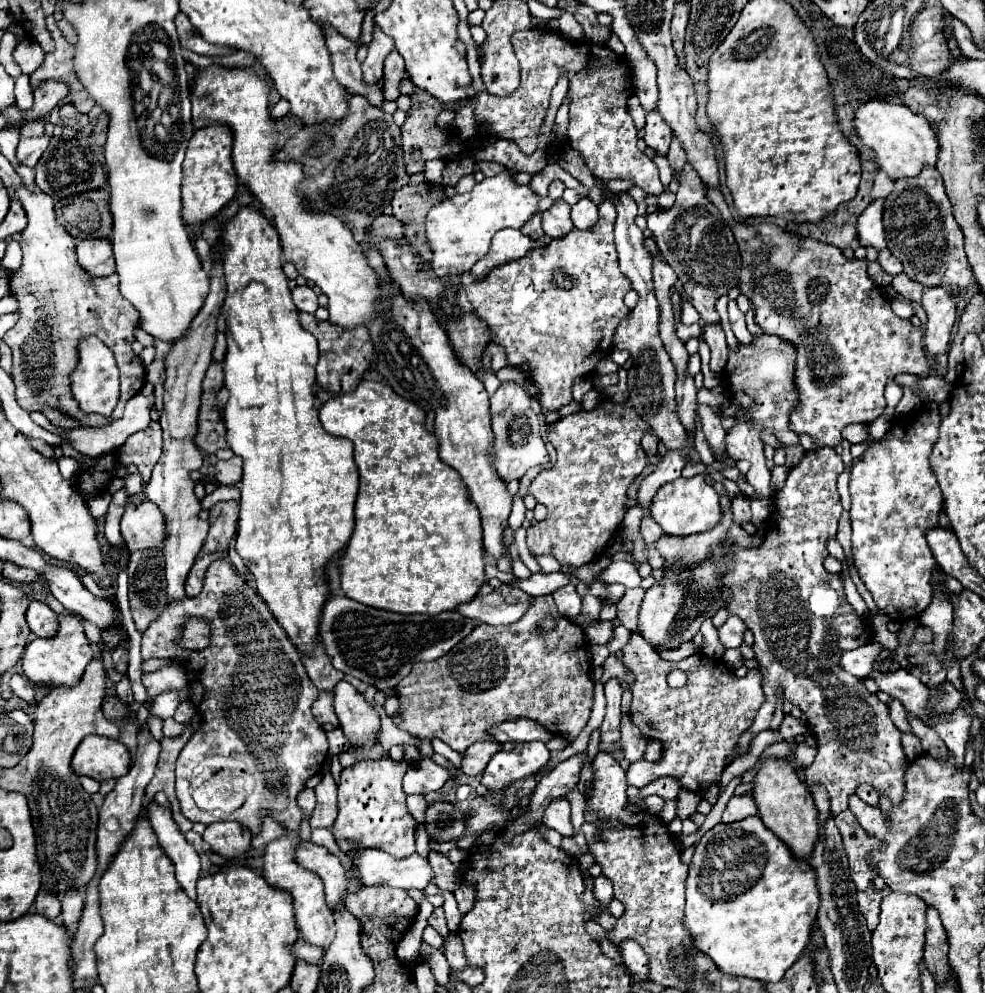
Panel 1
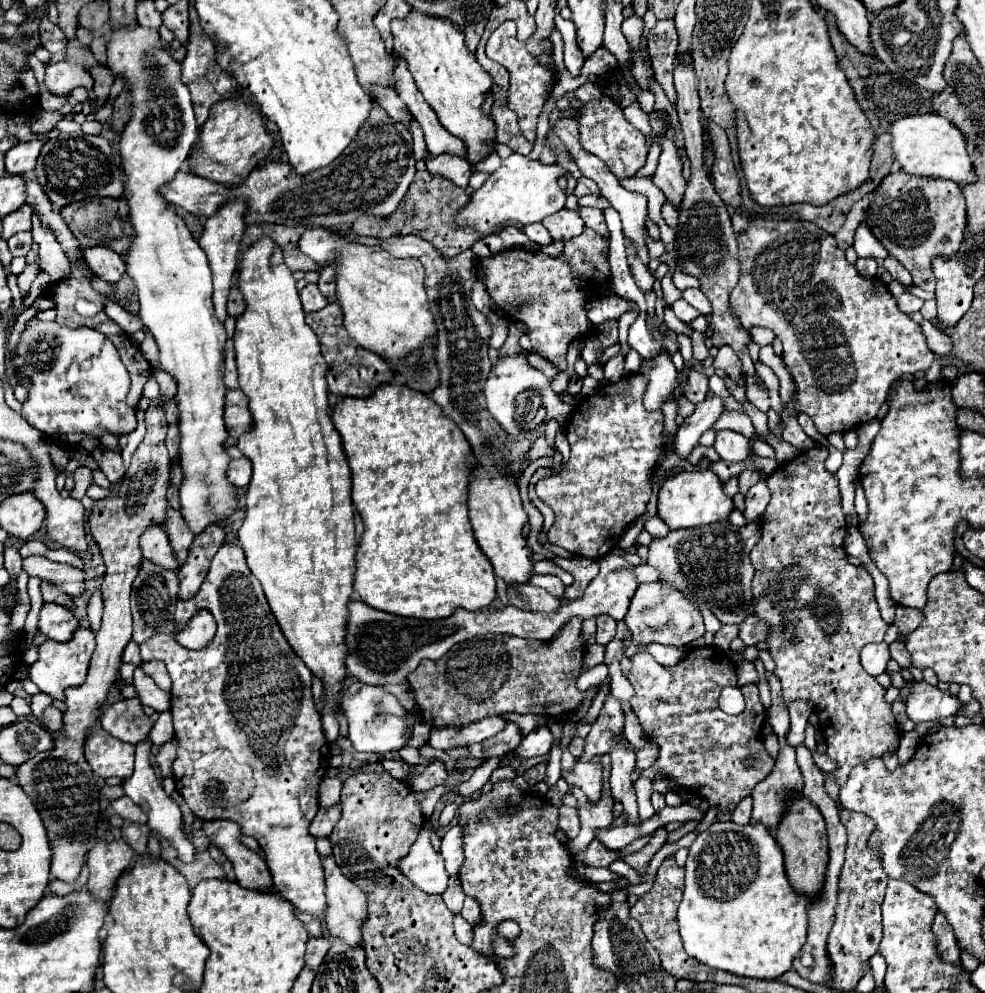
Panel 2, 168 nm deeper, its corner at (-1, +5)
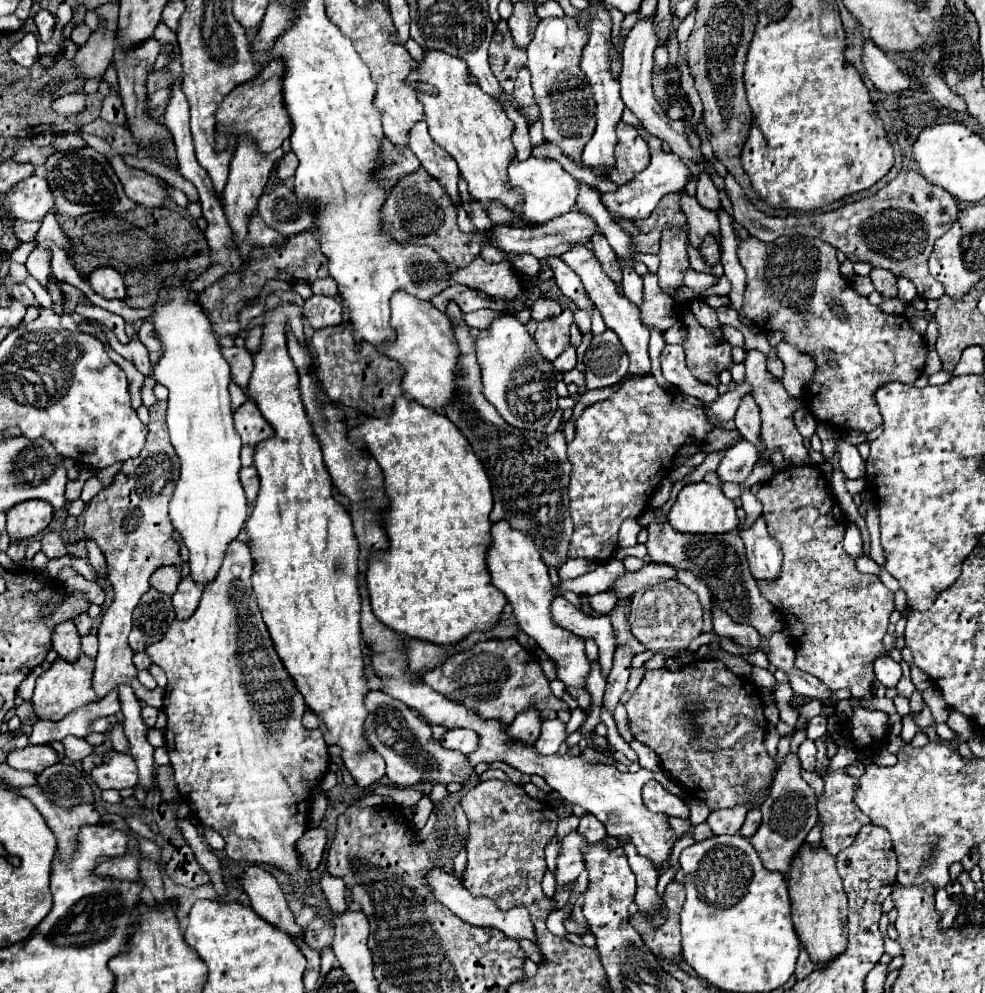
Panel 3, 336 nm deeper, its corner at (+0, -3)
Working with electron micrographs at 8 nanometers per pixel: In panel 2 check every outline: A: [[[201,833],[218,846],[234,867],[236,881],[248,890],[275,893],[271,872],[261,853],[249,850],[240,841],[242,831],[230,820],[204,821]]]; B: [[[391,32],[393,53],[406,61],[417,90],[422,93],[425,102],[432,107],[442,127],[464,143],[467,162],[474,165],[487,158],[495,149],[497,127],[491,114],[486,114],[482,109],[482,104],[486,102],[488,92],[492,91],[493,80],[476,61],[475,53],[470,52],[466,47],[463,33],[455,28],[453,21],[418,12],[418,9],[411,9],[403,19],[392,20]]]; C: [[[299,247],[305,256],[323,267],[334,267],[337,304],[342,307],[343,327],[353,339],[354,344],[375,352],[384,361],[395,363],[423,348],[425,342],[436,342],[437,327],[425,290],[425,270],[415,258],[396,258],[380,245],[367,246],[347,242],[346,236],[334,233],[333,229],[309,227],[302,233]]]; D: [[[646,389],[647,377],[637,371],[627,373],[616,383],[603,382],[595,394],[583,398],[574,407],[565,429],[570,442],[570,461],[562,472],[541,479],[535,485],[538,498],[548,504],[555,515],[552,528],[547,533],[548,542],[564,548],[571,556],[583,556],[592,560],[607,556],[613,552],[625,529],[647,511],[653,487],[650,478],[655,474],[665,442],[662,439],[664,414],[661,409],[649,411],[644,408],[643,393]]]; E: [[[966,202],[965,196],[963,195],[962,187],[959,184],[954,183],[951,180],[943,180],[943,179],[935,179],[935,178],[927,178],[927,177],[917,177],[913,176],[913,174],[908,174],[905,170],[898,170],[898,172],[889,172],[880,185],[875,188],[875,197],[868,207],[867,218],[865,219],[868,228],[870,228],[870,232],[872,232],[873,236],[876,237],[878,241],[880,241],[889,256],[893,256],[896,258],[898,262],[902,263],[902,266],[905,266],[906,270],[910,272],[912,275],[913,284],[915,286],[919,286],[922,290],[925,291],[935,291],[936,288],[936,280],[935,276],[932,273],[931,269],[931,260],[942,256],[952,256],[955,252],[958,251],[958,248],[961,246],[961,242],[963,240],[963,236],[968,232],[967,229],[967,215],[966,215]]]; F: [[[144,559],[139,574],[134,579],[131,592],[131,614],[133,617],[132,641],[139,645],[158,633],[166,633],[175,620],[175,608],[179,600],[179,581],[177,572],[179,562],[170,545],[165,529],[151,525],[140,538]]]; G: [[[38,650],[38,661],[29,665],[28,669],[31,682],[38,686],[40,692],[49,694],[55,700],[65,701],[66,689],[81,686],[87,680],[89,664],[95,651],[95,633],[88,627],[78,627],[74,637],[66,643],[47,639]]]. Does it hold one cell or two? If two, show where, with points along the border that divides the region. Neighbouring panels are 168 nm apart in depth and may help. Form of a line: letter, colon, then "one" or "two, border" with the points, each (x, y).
A: one
B: one
C: one
D: one
E: one
F: two, border (144, 559), (160, 566), (176, 572)
G: one

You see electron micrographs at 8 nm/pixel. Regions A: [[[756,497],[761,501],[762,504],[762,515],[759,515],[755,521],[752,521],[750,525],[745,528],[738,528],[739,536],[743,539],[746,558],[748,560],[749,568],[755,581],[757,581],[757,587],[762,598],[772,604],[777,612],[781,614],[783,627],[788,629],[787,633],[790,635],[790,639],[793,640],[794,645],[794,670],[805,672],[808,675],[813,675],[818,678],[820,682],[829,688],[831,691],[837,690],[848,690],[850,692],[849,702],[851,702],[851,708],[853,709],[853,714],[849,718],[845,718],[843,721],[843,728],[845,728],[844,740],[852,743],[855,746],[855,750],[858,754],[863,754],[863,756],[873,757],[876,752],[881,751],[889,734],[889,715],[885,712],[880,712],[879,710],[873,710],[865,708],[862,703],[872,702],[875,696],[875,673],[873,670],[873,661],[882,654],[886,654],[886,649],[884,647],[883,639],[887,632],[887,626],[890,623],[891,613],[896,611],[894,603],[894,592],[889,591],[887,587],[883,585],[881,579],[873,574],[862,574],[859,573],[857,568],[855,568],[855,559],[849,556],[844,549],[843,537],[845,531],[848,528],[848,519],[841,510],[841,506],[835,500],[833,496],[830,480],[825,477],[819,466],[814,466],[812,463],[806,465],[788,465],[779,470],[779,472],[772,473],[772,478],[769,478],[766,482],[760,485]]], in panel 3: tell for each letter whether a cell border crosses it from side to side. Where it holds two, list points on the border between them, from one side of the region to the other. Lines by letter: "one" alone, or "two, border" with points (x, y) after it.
A: two, border (762, 514), (767, 532), (780, 547), (781, 567), (776, 578), (759, 579), (757, 581)

